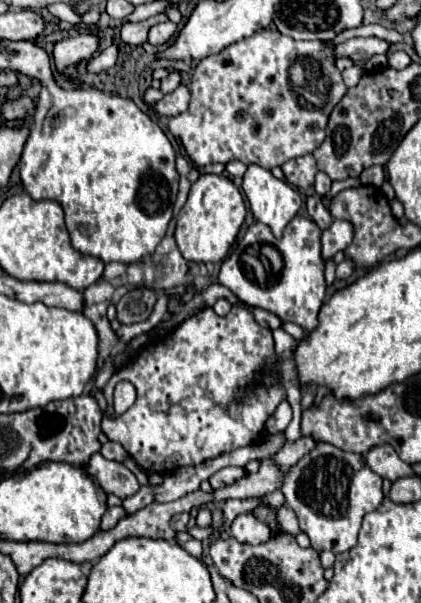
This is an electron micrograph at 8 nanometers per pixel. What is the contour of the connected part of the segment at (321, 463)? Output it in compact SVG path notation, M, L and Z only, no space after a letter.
M319 444L287 472L281 492L297 514L301 530L311 538L311 548L341 554L357 544L363 516L381 506L381 482L383 478L371 472L361 454L345 452L331 444Z

